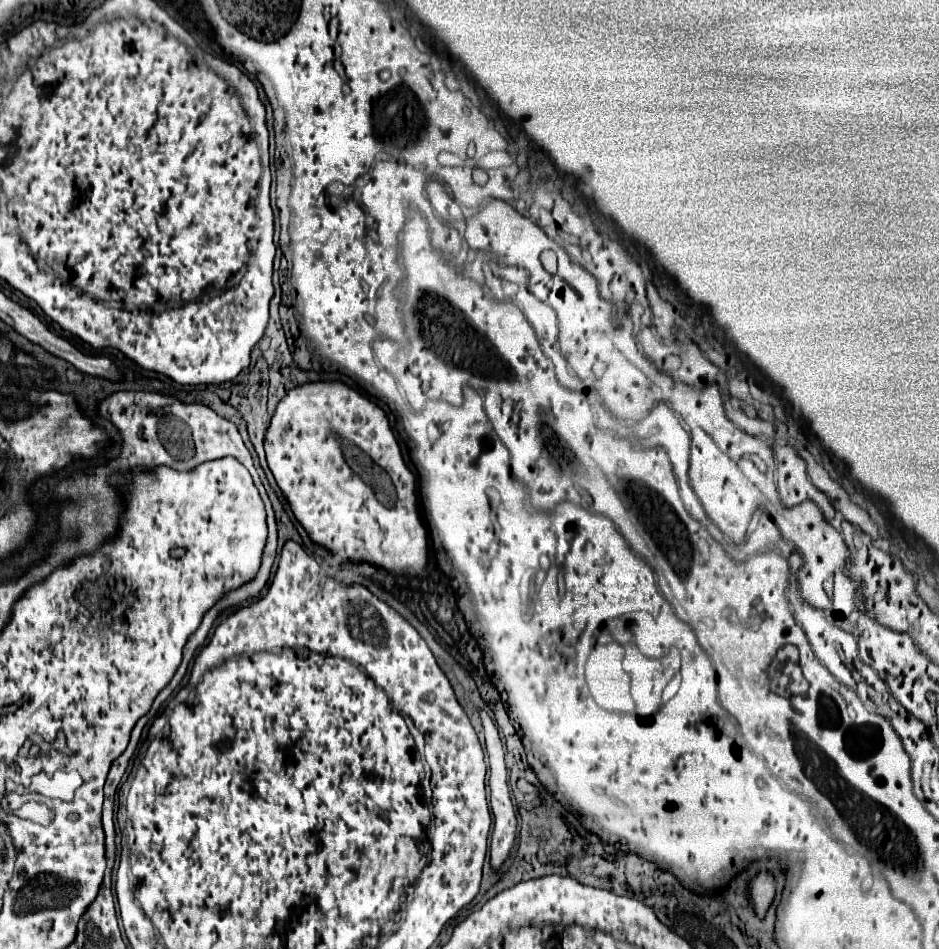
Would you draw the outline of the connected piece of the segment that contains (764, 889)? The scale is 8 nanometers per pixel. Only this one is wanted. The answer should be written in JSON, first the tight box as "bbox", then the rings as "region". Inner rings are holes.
{"bbox":[752,874,774,916],"region":[[[760,874],[756,880],[752,880],[752,902],[758,916],[764,916],[770,902],[774,898],[774,880],[766,874]]]}

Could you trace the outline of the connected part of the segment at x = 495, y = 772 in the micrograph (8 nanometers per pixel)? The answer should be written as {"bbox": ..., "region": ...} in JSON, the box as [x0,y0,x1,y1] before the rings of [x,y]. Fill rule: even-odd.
{"bbox":[478,710,516,870],"region":[[[478,710],[480,712],[480,720],[482,720],[482,726],[484,726],[484,736],[486,736],[486,750],[488,750],[488,758],[490,758],[490,808],[492,808],[492,814],[494,814],[494,830],[492,830],[492,844],[490,844],[490,864],[492,864],[492,870],[498,870],[514,842],[516,842],[516,812],[514,811],[514,804],[510,797],[510,786],[508,786],[508,776],[506,776],[506,764],[504,764],[504,748],[502,748],[502,742],[500,742],[500,734],[498,734],[498,728],[494,724],[494,720],[484,712],[484,710]]]}

